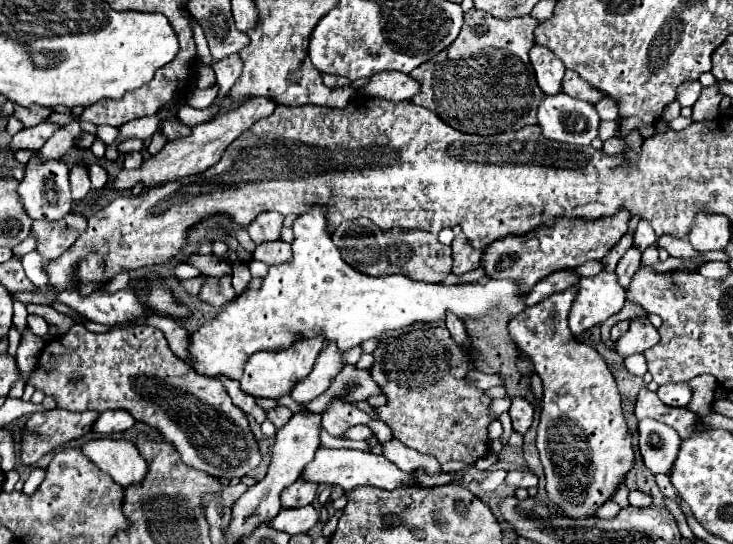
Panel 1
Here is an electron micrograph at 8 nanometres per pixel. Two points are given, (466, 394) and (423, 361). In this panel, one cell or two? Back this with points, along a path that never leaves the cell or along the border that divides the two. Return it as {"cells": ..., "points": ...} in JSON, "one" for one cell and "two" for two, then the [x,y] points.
{"cells":"one","points":[[452,381],[445,367]]}

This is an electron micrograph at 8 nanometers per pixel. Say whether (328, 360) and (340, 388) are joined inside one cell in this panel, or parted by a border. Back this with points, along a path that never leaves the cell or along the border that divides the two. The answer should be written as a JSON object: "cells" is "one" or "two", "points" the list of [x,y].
{"cells":"two","points":[[306,406],[313,399],[327,391],[333,379],[340,373],[340,370],[343,370],[344,364]]}

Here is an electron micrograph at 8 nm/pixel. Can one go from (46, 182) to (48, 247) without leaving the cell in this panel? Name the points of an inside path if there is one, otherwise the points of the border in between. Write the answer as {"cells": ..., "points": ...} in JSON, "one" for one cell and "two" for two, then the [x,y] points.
{"cells":"two","points":[[34,220],[47,220],[52,222],[63,220],[63,217],[66,217],[71,212]]}

